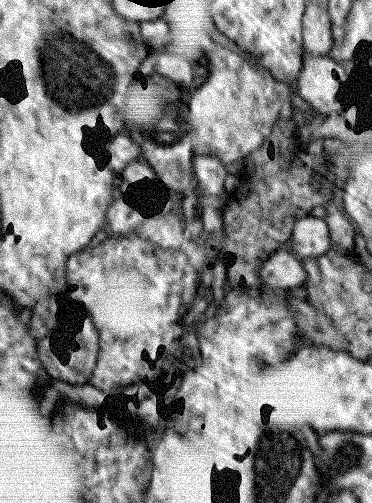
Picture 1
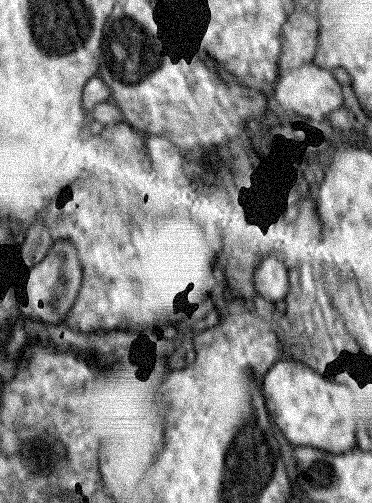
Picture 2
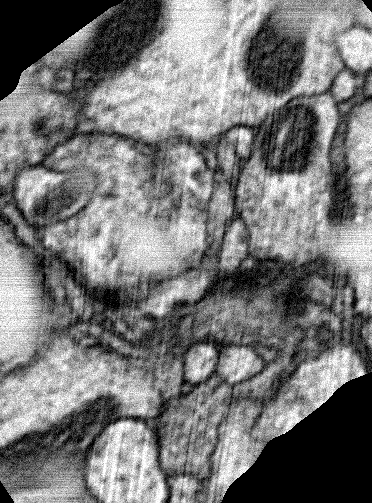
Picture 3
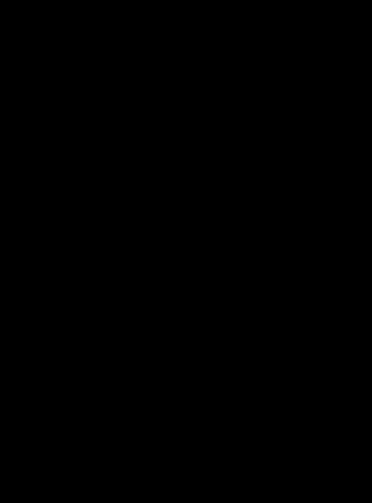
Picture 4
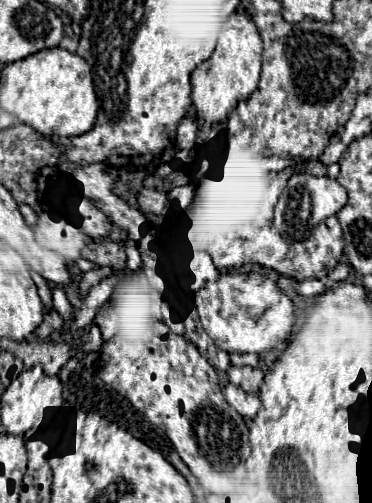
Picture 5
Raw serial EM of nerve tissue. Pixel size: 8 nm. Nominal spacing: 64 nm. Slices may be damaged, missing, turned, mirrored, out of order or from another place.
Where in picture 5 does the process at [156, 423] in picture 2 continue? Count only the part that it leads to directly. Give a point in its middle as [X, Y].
[232, 71]

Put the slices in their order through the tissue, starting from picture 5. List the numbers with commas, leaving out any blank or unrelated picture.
5, 3, 2, 1

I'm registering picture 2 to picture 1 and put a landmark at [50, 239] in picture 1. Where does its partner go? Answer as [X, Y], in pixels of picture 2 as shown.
[46, 169]

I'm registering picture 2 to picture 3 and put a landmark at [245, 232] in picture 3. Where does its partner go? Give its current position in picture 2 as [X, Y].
[164, 144]

